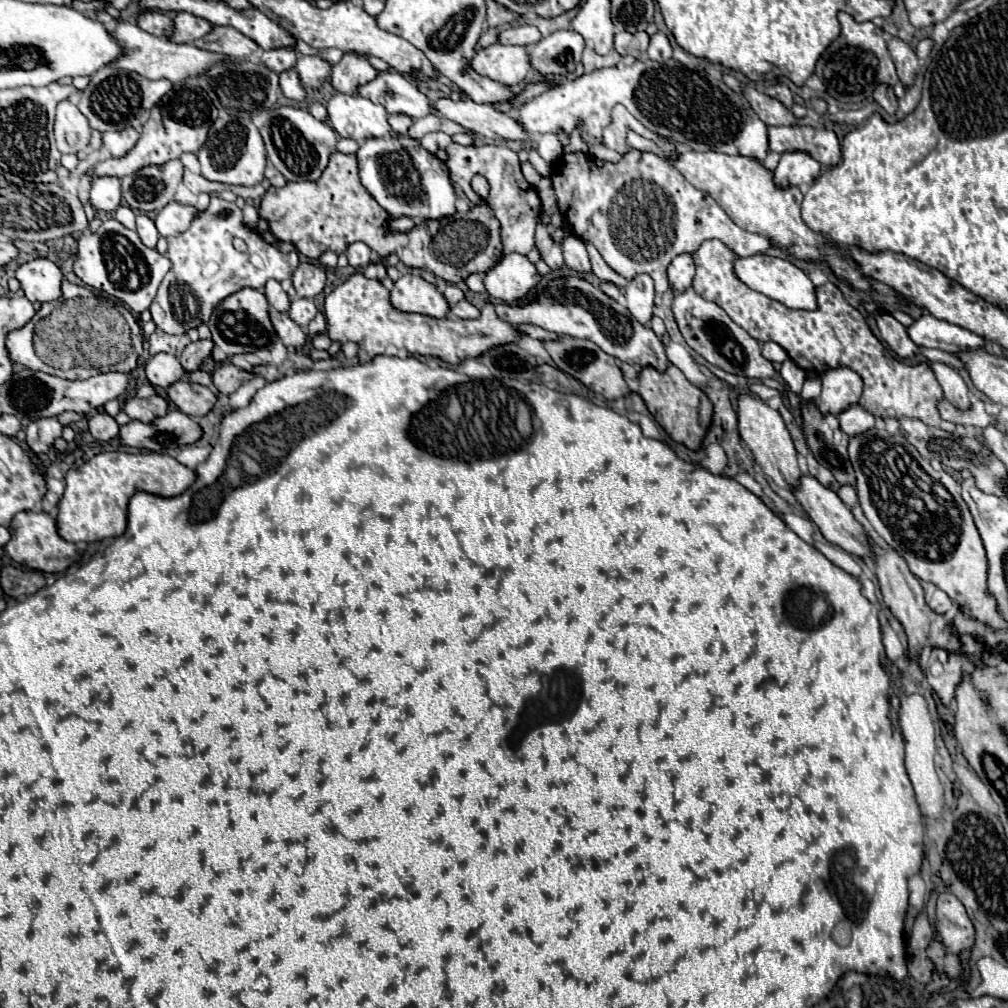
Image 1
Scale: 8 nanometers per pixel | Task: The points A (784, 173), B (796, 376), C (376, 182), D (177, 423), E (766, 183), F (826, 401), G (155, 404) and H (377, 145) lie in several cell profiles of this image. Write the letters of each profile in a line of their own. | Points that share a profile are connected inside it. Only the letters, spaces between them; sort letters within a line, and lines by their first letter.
A
B
C H
D
E
F
G

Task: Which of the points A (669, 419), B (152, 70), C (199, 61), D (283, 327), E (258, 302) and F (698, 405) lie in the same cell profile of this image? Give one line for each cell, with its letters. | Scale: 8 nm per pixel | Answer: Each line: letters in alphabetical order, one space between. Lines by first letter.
A F
B C
D
E

